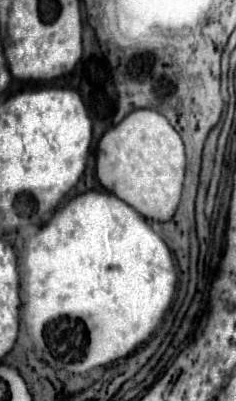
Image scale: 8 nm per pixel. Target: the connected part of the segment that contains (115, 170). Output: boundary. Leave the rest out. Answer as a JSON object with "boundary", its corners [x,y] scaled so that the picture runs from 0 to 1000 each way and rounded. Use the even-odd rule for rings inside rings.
{"boundary":[[[644,272],[542,282],[415,352],[407,441],[441,471],[525,496],[636,551],[720,551],[746,531],[780,456],[780,362],[720,302]]]}

